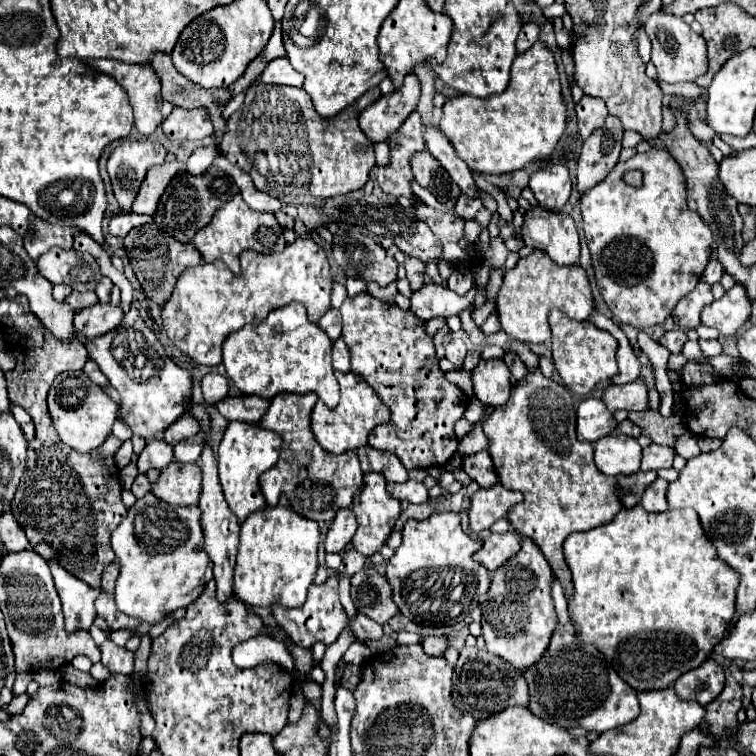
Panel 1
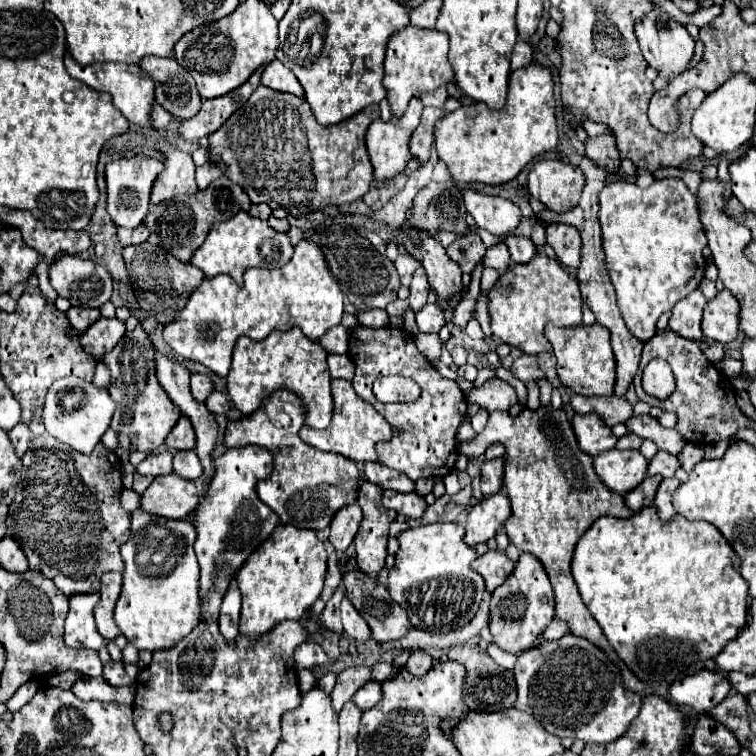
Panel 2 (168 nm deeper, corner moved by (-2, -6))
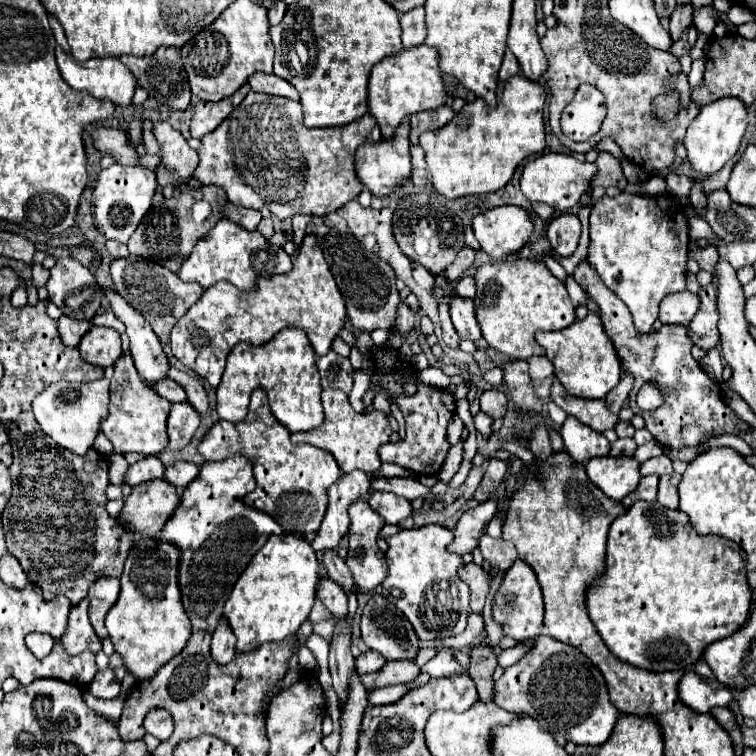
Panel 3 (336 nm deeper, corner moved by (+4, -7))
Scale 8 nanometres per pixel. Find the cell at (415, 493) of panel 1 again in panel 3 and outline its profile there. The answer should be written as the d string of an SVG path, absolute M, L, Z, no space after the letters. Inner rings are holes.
M374 492L368 504L386 520L386 524L400 524L414 514L414 508L406 498L394 496L390 492Z

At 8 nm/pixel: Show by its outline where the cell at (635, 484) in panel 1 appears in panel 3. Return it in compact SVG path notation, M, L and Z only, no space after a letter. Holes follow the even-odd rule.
M650 474L650 476L642 478L638 488L634 492L630 492L630 496L626 496L622 500L622 506L630 508L636 500L656 500L656 486L658 486L658 476Z

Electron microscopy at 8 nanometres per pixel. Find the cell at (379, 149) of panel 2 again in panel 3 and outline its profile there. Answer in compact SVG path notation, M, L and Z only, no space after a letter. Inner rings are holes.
M404 118L402 124L396 128L394 136L390 140L380 140L376 144L366 142L356 150L356 174L360 182L376 196L386 196L390 192L396 192L396 188L404 186L410 178L410 144L408 144L408 132L410 132L410 118Z

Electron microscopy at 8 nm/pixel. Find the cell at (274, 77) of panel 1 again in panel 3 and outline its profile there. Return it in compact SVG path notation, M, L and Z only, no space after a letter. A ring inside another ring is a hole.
M258 72L258 74L250 76L248 84L256 92L266 92L266 94L272 94L272 96L284 96L284 98L290 98L290 100L298 100L298 90L294 90L290 82L286 82L284 78L278 78L276 74Z

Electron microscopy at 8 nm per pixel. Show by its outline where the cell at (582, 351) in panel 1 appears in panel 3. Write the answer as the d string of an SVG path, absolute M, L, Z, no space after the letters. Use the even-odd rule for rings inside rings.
M590 312L584 320L576 320L574 324L558 332L538 332L536 342L544 346L548 360L554 364L556 378L562 382L566 392L570 392L570 396L586 400L606 398L606 394L620 380L622 366L598 314Z

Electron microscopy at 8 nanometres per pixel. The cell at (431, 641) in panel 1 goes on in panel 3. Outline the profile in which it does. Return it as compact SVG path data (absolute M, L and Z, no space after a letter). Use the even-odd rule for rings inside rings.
M396 660L396 662L386 662L378 672L372 674L360 674L360 682L364 684L366 690L376 688L376 686L390 686L390 684L402 684L410 682L420 674L420 666L414 660Z

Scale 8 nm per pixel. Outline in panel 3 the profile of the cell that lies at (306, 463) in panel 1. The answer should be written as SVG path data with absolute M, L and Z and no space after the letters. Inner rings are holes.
M262 388L252 392L250 410L242 422L216 422L200 442L198 450L210 462L224 460L230 454L246 456L254 466L256 478L256 490L244 496L246 504L268 512L288 534L306 534L320 528L328 506L328 488L342 476L342 470L330 452L310 444L290 442L288 428L282 426L270 412L268 396Z

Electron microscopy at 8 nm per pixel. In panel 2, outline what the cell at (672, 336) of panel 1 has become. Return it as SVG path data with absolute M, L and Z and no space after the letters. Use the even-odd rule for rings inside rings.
M670 329L658 331L656 337L652 337L650 341L644 341L640 371L634 377L634 387L636 387L640 401L646 401L652 407L660 407L662 411L676 413L678 417L676 431L690 443L702 443L702 445L718 443L726 437L732 437L740 427L750 427L748 425L750 419L742 415L737 405L736 390L732 387L732 383L724 375L720 375L720 371L714 365L710 365L710 361L700 351L700 341L684 339L682 335L676 335ZM656 357L664 357L676 377L676 391L666 401L648 397L642 389L644 365L648 365Z

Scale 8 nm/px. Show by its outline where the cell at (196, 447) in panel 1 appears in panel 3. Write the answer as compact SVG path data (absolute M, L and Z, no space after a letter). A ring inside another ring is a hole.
M174 462L166 468L164 478L174 484L178 490L184 490L198 476L198 466L192 462Z

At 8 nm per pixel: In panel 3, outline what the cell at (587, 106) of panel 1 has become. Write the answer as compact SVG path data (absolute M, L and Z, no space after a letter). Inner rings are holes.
M600 152L594 164L598 166L598 170L596 170L596 176L592 178L592 182L600 184L604 188L608 188L608 186L622 186L624 182L628 182L626 176L622 174L620 162L612 154Z

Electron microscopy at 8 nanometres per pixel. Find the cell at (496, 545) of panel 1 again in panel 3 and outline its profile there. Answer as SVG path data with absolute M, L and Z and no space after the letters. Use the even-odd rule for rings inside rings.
M470 562L470 564L464 564L460 568L460 576L462 576L462 580L472 590L472 596L470 596L470 608L472 608L472 612L482 612L484 600L488 596L490 584L492 584L490 572L486 572L482 566Z

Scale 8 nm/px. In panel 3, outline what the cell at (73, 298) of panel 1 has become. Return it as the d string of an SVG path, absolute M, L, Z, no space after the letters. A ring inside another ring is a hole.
M60 316L60 336L66 344L70 346L78 346L82 336L88 332L88 328L92 326L90 322L82 322L82 320L74 320L74 318L68 318L68 316Z

